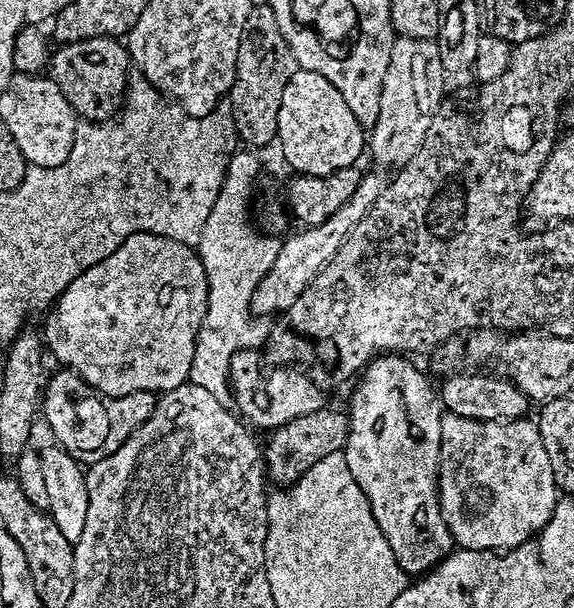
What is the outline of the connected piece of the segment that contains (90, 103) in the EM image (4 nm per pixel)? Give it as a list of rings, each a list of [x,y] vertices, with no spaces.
[[[92,37],[58,46],[52,52],[47,75],[62,100],[68,102],[74,114],[90,124],[106,124],[120,110],[127,92],[129,75],[109,53],[117,45],[111,37]]]

